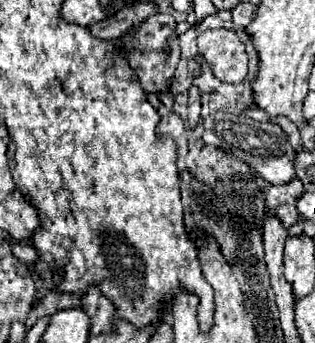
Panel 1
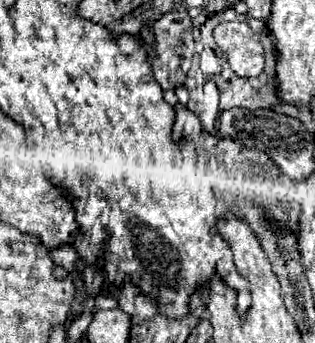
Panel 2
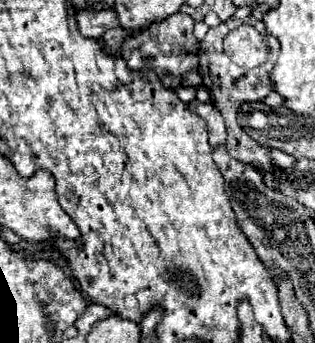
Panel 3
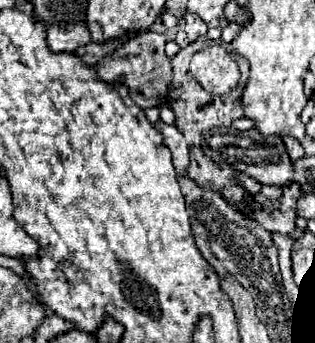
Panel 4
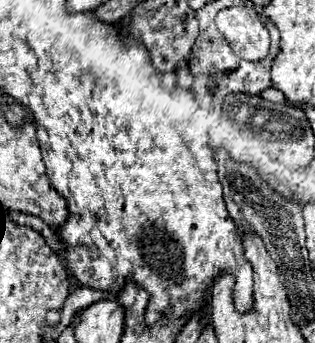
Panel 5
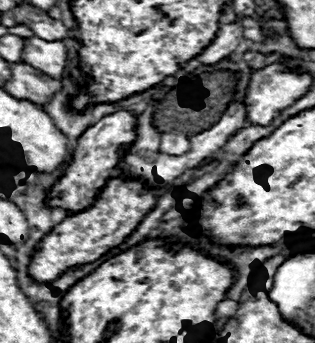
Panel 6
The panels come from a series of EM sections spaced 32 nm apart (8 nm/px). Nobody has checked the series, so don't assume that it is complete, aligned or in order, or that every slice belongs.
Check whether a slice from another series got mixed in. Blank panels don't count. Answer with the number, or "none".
6

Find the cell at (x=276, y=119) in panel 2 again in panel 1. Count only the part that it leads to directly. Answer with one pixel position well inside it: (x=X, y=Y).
(x=262, y=145)

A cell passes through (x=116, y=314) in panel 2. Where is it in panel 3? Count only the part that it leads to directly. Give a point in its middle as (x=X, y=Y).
(x=115, y=342)

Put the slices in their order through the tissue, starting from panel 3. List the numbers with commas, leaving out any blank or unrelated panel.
3, 4, 5, 1, 2

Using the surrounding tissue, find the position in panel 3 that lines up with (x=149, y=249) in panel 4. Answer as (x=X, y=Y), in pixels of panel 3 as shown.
(x=187, y=230)

